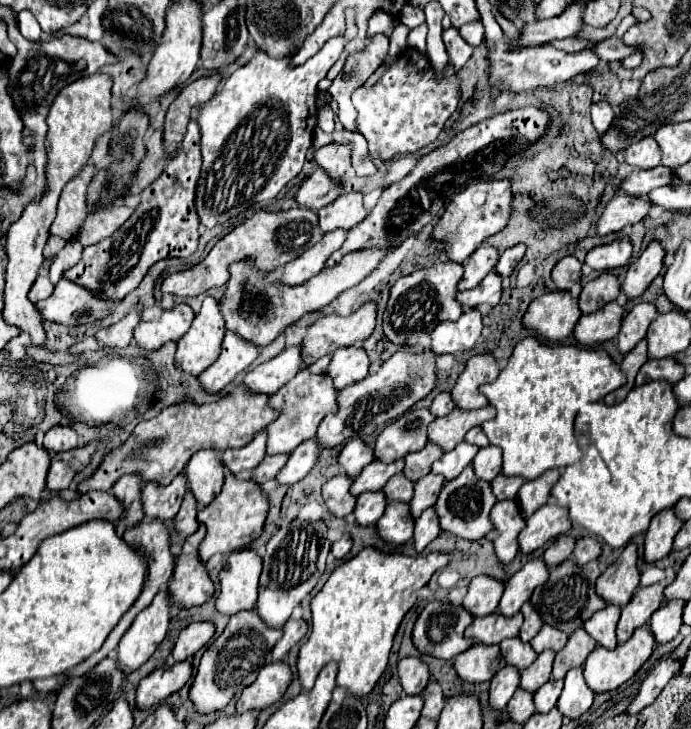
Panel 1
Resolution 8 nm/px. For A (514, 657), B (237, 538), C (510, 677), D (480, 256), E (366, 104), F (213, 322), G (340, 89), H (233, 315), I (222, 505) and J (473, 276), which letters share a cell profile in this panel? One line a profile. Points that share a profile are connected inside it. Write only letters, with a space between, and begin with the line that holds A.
A
B I
C
D J
E
F
G
H

